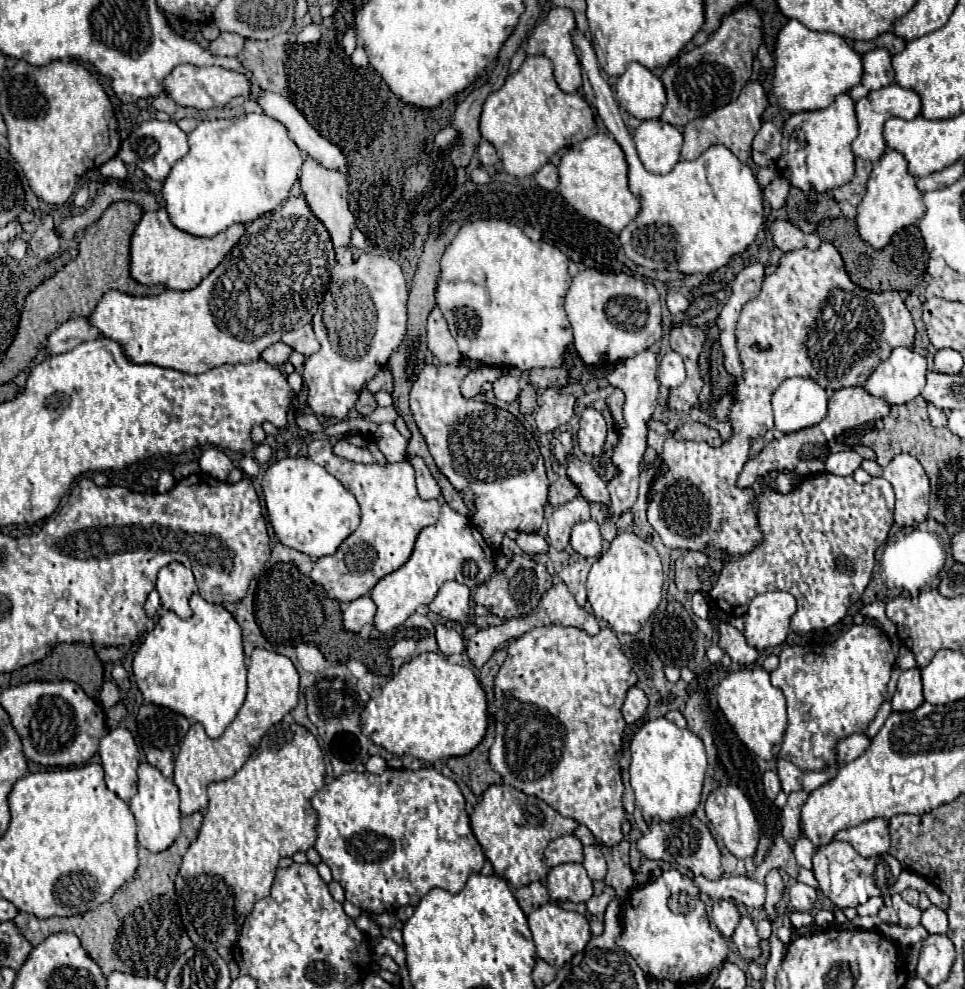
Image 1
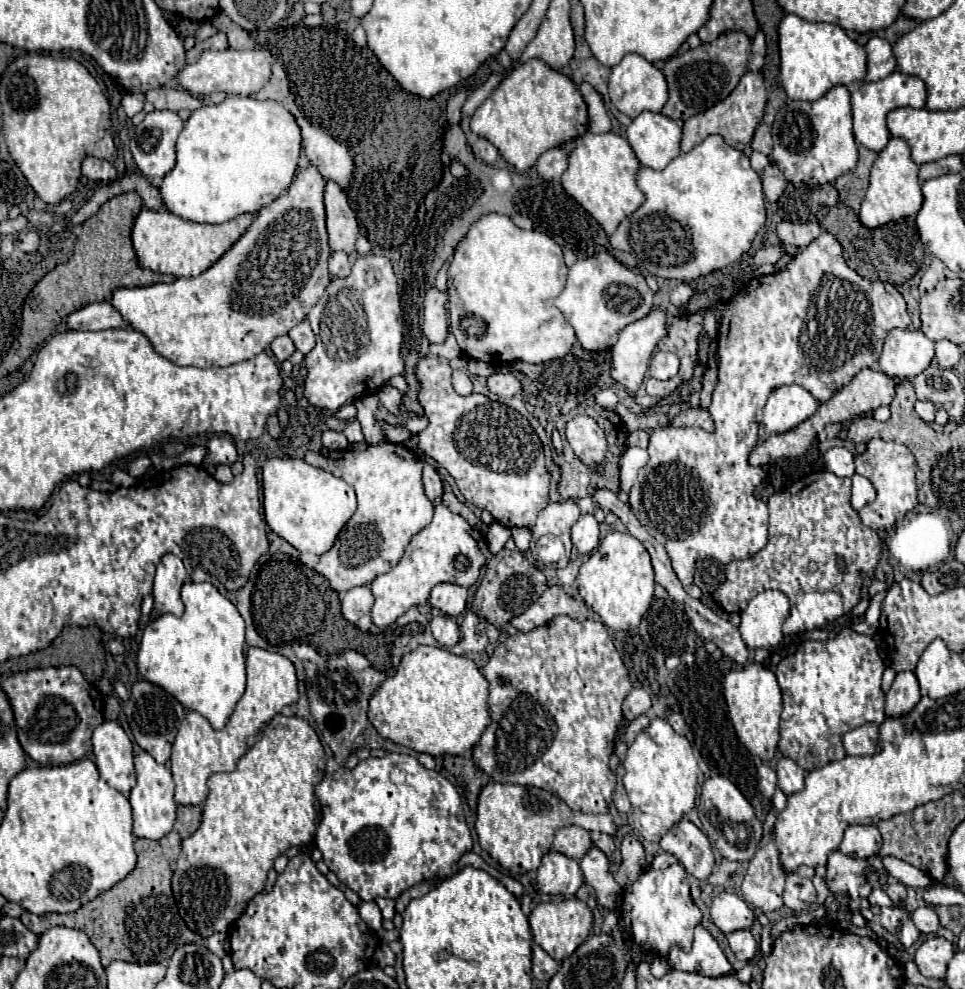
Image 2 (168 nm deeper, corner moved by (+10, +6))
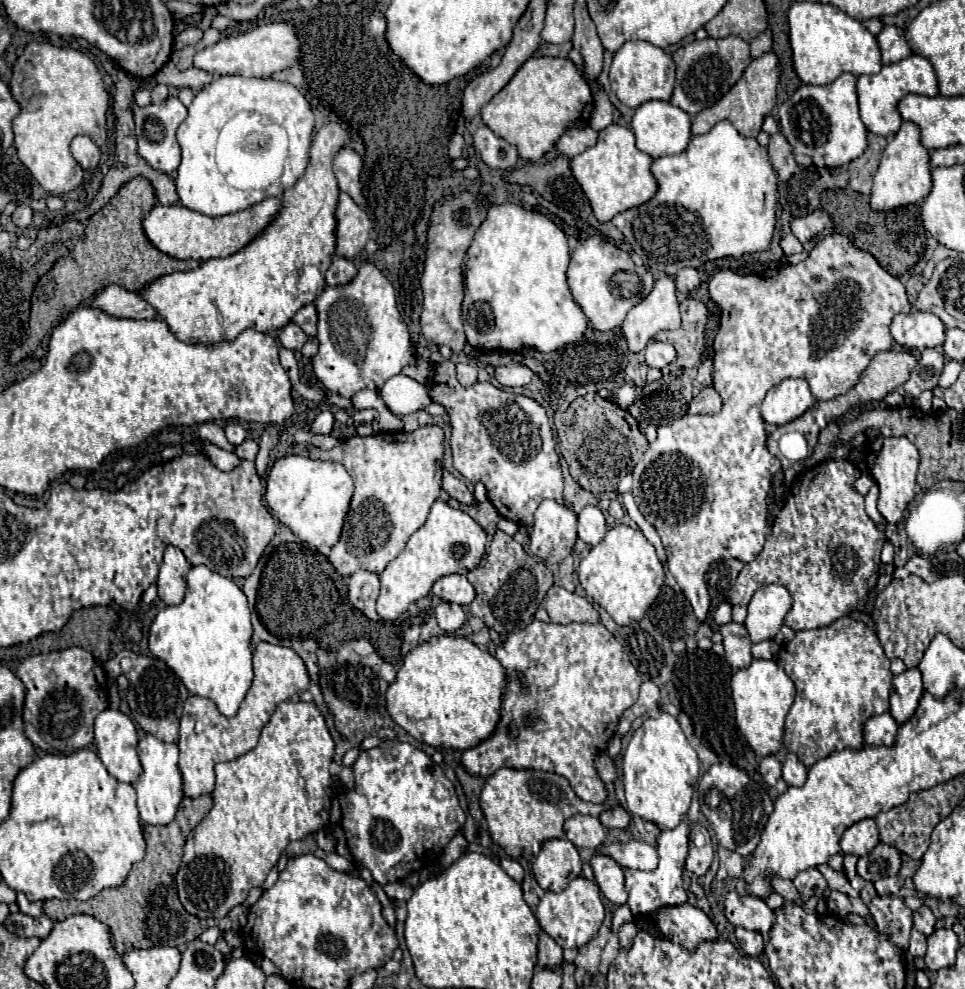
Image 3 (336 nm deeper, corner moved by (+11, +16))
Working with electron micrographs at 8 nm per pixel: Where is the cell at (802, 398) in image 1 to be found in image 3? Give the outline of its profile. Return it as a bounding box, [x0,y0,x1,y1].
[762,378,816,426]

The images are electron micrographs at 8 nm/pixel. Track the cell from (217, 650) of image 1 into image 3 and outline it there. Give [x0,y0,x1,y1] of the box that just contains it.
[148,566,252,716]

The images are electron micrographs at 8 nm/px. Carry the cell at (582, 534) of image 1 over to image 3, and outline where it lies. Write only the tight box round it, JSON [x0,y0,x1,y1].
[578,506,606,546]

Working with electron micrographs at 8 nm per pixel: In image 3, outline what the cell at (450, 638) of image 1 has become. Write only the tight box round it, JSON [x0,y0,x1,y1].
[436,602,466,634]

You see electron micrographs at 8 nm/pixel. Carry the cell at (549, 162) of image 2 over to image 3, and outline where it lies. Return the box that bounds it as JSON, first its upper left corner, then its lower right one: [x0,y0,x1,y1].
[556,126,598,158]

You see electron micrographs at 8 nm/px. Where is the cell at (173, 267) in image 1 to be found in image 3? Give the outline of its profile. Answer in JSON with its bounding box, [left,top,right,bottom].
[142,198,280,260]

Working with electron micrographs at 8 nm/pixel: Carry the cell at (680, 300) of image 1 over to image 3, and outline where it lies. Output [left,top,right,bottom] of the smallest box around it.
[676,268,700,294]

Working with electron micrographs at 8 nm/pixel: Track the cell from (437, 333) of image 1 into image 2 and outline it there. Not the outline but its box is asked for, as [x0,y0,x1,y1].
[423,286,449,344]

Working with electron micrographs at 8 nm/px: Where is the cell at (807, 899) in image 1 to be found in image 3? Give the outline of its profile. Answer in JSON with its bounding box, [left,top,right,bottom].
[792,868,826,900]

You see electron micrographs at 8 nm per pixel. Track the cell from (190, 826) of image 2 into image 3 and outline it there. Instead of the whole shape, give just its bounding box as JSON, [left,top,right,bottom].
[44,796,212,954]

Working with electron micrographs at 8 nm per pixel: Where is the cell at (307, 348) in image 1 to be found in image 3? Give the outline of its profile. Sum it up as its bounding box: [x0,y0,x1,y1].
[292,304,318,338]

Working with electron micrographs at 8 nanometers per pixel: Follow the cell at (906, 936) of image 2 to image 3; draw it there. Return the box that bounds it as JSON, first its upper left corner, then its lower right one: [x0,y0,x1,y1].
[908,928,926,956]

